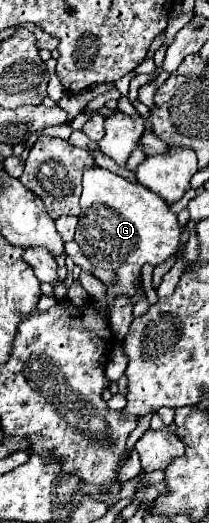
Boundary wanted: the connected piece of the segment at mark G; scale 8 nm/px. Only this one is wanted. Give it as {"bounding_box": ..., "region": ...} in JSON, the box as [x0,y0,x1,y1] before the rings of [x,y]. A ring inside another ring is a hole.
{"bounding_box":[75,167,181,269],"region":[[[85,167],[75,241],[93,267],[117,269],[123,263],[159,265],[167,257],[181,253],[179,233],[181,227],[175,213],[171,213],[169,205],[155,191],[103,167]]]}

